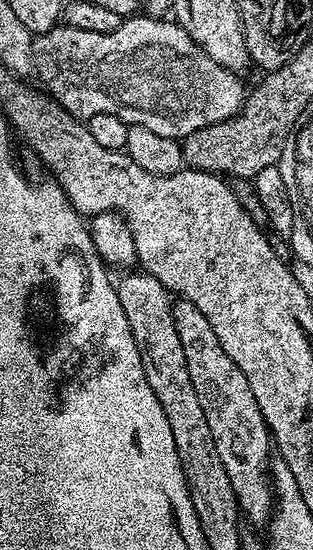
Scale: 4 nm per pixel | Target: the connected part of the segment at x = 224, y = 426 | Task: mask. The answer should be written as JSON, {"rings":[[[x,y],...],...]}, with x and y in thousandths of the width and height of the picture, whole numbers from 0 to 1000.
{"rings":[[[572,542],[556,547],[546,571],[565,593],[565,615],[578,615],[578,644],[591,644],[604,695],[617,709],[629,709],[642,745],[655,745],[655,767],[668,767],[668,782],[681,782],[681,804],[693,804],[693,825],[706,825],[706,840],[738,871],[764,929],[786,944],[789,938],[802,945],[824,938],[850,940],[853,895],[840,889],[840,856],[853,851],[859,787],[821,738],[821,724],[808,724],[808,709],[783,680],[770,680],[744,651],[732,651],[706,622],[693,622],[693,607],[681,607],[668,578],[655,578],[629,556]]]}

